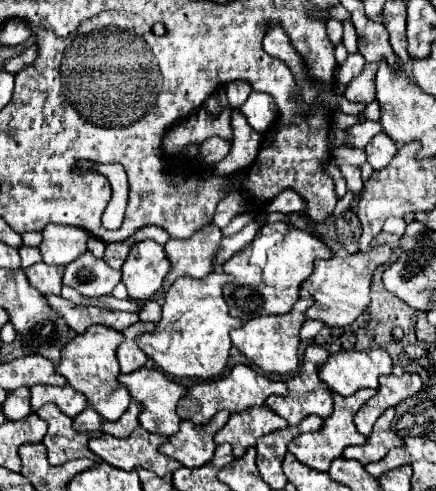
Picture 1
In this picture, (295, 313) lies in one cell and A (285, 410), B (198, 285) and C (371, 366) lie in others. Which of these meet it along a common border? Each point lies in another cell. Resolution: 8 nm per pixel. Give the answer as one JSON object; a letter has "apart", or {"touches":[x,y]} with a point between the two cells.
{"A":{"touches":[295,371]},"B":{"touches":[231,331]},"C":"apart"}

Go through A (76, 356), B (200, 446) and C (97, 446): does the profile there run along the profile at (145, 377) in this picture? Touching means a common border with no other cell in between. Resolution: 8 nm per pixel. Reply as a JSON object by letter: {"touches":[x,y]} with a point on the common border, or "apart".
{"A":{"touches":[124,386]},"B":{"touches":[177,429]},"C":{"touches":[152,432]}}

